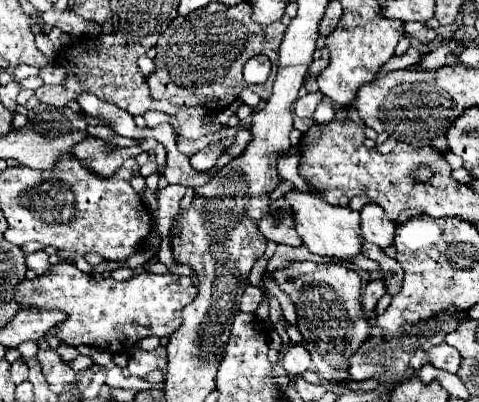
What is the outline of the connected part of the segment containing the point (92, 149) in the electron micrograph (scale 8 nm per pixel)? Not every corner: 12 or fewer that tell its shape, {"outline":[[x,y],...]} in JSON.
{"outline":[[100,138],[72,148],[90,170],[110,176],[140,148],[106,148]]}

